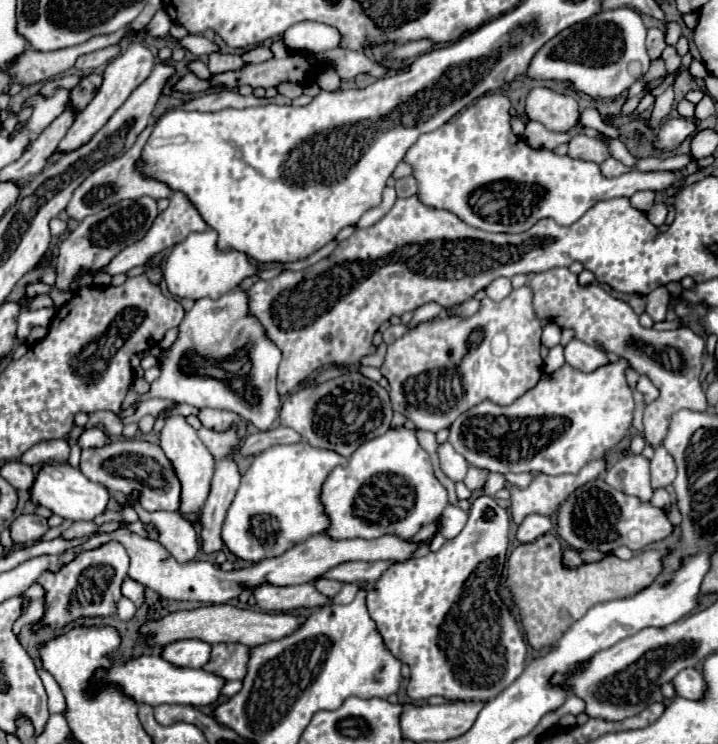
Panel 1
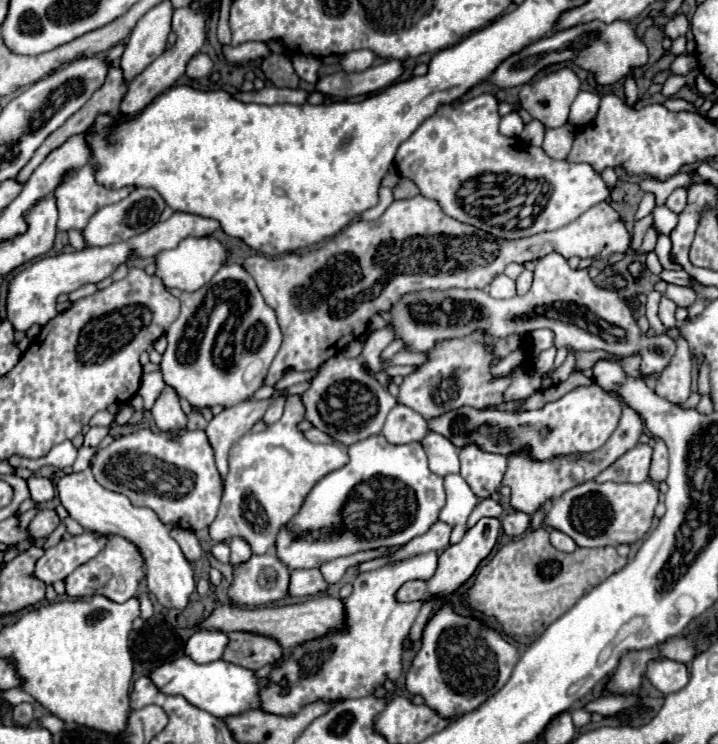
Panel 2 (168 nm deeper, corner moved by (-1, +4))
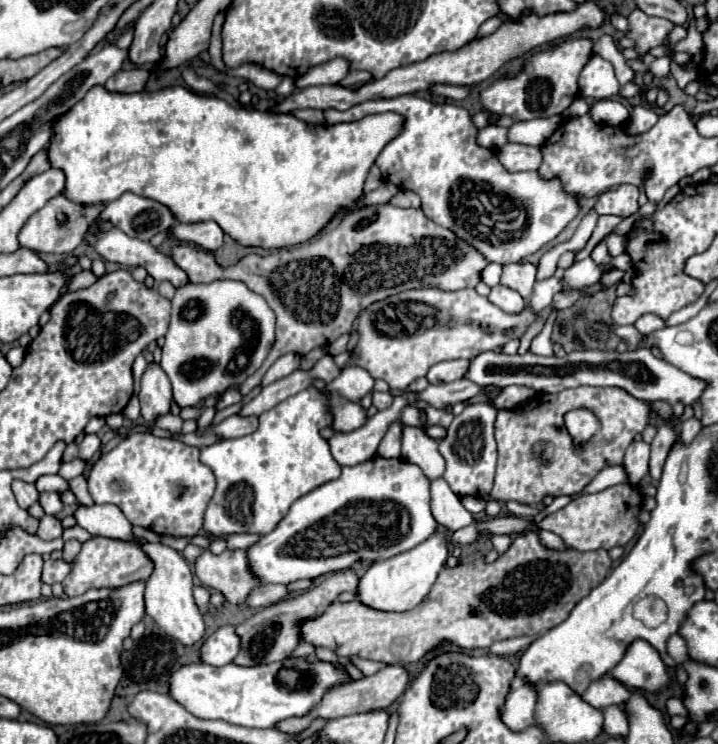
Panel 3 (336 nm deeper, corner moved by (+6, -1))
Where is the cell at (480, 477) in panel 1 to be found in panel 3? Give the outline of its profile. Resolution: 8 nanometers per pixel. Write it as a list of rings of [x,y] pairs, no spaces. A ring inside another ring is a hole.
[[[489,403],[469,405],[447,427],[449,437],[445,437],[445,441],[437,441],[439,451],[447,461],[447,469],[445,469],[443,479],[451,485],[451,489],[459,497],[465,497],[465,495],[483,497],[491,491],[493,477],[495,477],[495,465],[497,465],[497,445],[493,439],[495,415],[497,415],[497,409]]]

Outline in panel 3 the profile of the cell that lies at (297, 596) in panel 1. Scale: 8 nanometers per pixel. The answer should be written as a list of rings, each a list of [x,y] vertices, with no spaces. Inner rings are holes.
[[[207,549],[195,563],[195,573],[205,587],[213,587],[225,595],[231,605],[245,605],[247,597],[261,585],[259,577],[251,571],[247,551],[223,551],[221,555],[211,555]]]

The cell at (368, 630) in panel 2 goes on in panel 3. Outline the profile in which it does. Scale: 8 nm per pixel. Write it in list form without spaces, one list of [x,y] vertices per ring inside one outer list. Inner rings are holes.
[[[433,533],[433,537],[429,537],[427,541],[423,541],[421,545],[399,553],[397,557],[385,559],[385,561],[375,561],[363,577],[359,577],[357,583],[357,599],[377,611],[397,611],[397,613],[405,613],[415,609],[429,593],[429,589],[433,587],[439,571],[443,569],[445,561],[449,557],[449,549],[447,549],[447,535],[445,533]]]

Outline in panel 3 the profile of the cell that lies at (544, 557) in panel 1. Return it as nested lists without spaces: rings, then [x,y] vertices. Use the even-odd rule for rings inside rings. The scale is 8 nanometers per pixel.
[[[527,531],[525,535],[517,535],[511,547],[493,563],[473,561],[457,565],[453,569],[443,569],[425,601],[421,601],[421,605],[417,605],[409,613],[385,613],[369,609],[359,601],[333,601],[319,617],[301,623],[301,641],[311,643],[313,647],[327,647],[339,657],[349,659],[353,655],[359,655],[363,659],[383,661],[387,665],[415,663],[441,641],[457,643],[461,649],[487,649],[497,641],[523,635],[541,635],[553,625],[559,625],[569,615],[569,609],[573,609],[573,605],[577,605],[581,597],[587,597],[589,591],[609,575],[611,565],[611,557],[605,549],[587,553],[575,549],[551,551],[539,543],[539,535],[535,531]]]

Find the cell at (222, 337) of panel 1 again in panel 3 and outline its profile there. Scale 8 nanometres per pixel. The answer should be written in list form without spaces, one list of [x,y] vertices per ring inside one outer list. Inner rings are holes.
[[[229,279],[207,285],[187,283],[177,289],[171,301],[171,325],[159,365],[167,373],[173,385],[173,401],[181,409],[239,387],[269,355],[275,341],[275,313],[245,283]]]

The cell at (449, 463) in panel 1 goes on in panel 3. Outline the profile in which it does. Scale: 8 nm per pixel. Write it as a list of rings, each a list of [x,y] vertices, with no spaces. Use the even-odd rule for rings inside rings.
[[[403,427],[403,459],[419,465],[429,479],[439,479],[445,473],[445,459],[437,449],[437,441],[423,429]]]

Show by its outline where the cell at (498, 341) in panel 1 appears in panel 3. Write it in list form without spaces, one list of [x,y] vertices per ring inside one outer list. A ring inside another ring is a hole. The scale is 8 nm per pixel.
[[[513,263],[503,267],[501,283],[513,291],[517,291],[523,299],[529,299],[535,285],[535,265],[531,263]]]

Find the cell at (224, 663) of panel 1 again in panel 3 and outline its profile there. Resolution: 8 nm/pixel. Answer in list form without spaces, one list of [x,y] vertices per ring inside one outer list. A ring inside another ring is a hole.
[[[347,569],[347,571],[339,571],[339,573],[329,575],[323,583],[313,585],[311,589],[307,589],[299,597],[291,597],[291,599],[285,599],[281,603],[265,607],[261,613],[249,617],[247,621],[243,621],[241,625],[235,627],[235,633],[239,635],[239,653],[233,659],[233,663],[245,665],[245,667],[255,667],[261,663],[283,661],[301,641],[299,639],[301,621],[321,615],[325,611],[325,607],[329,603],[333,603],[341,591],[355,591],[355,587],[357,587],[357,575],[351,569]]]

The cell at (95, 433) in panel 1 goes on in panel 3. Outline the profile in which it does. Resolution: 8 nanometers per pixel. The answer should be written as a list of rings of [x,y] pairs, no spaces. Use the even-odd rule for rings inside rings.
[[[85,435],[85,439],[79,445],[79,459],[83,461],[91,459],[99,451],[99,447],[101,447],[101,441],[97,435]]]

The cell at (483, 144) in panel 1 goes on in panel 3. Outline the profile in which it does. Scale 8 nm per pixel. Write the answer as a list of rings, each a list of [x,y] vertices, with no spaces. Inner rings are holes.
[[[403,95],[395,99],[373,99],[373,101],[357,103],[347,111],[327,109],[325,119],[327,123],[357,121],[357,117],[365,117],[369,113],[383,113],[383,111],[395,111],[405,117],[405,127],[401,135],[395,137],[375,161],[383,173],[383,179],[391,181],[401,189],[409,189],[417,193],[423,203],[423,213],[431,221],[451,229],[463,241],[469,241],[469,245],[481,251],[489,261],[507,265],[529,257],[531,253],[539,251],[543,245],[553,241],[563,231],[563,227],[579,215],[581,207],[577,195],[567,193],[559,177],[545,179],[537,171],[519,171],[519,173],[507,171],[493,149],[481,147],[477,143],[479,129],[475,127],[471,113],[465,107],[449,105],[449,103],[437,105],[415,95]]]

